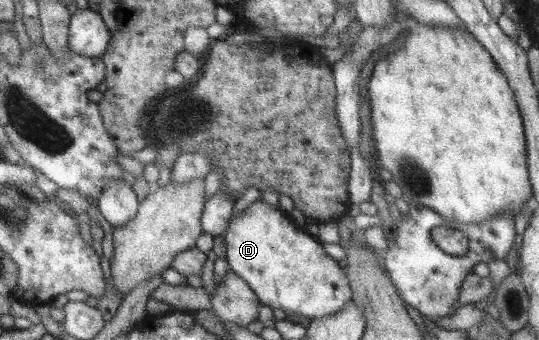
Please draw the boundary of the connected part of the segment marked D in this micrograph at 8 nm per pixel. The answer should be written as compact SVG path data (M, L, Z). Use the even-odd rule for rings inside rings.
M262 200L254 202L249 210L236 214L223 233L226 242L227 258L231 270L240 276L255 292L262 304L273 311L281 309L286 314L299 314L315 320L333 313L341 312L353 299L350 280L346 270L337 260L325 253L323 243L311 235L306 227L301 227L287 217L284 211L265 204Z

